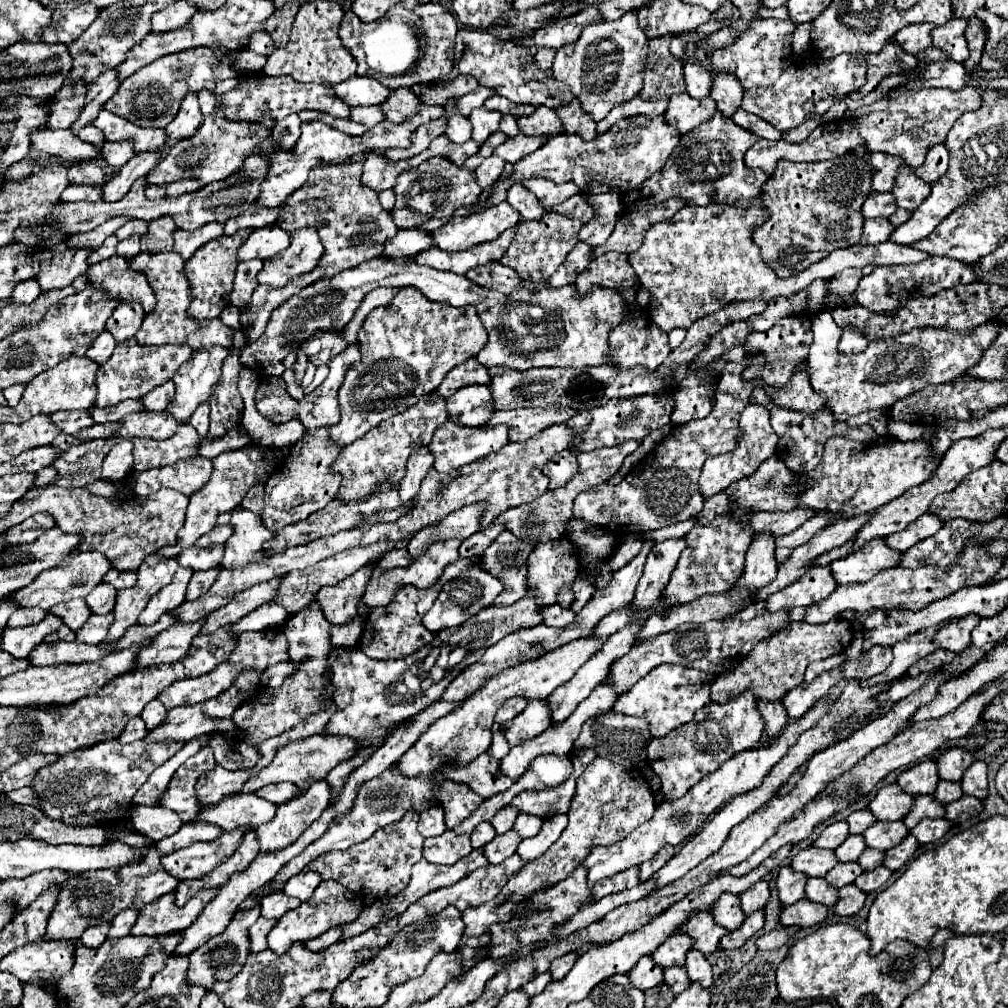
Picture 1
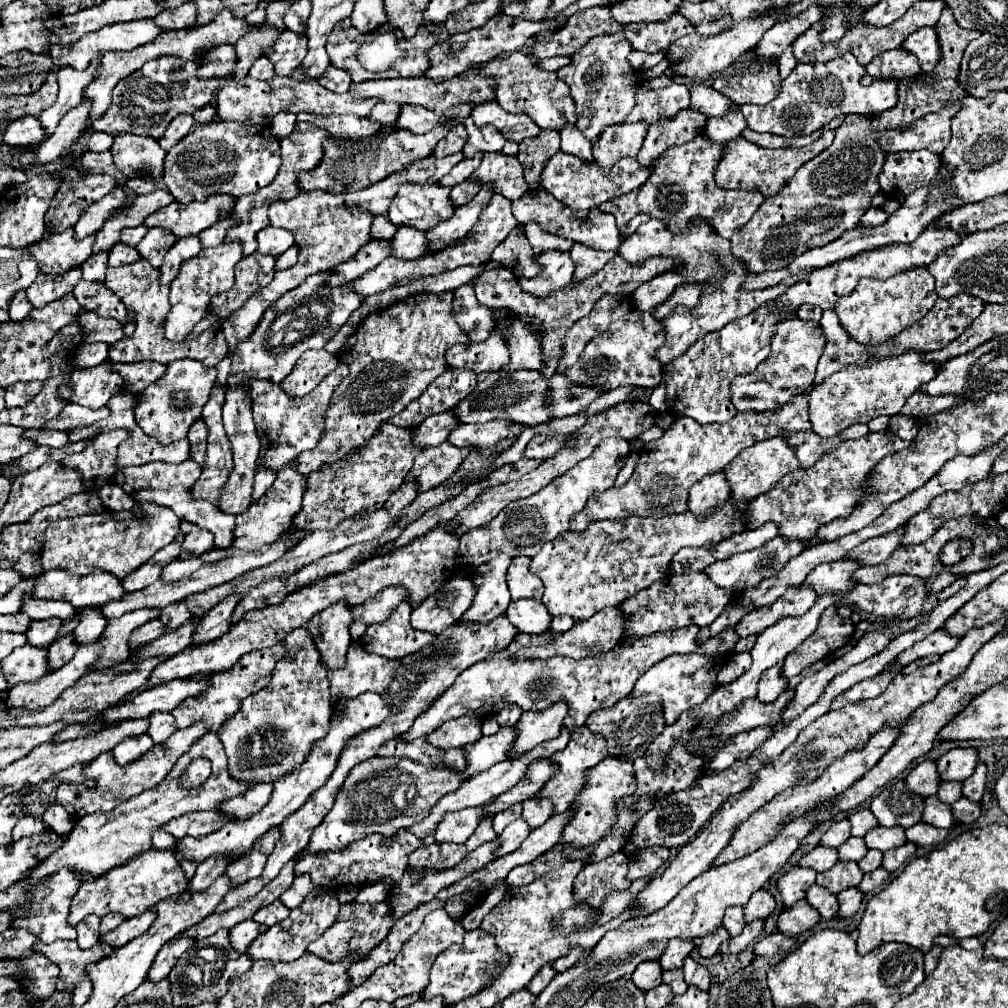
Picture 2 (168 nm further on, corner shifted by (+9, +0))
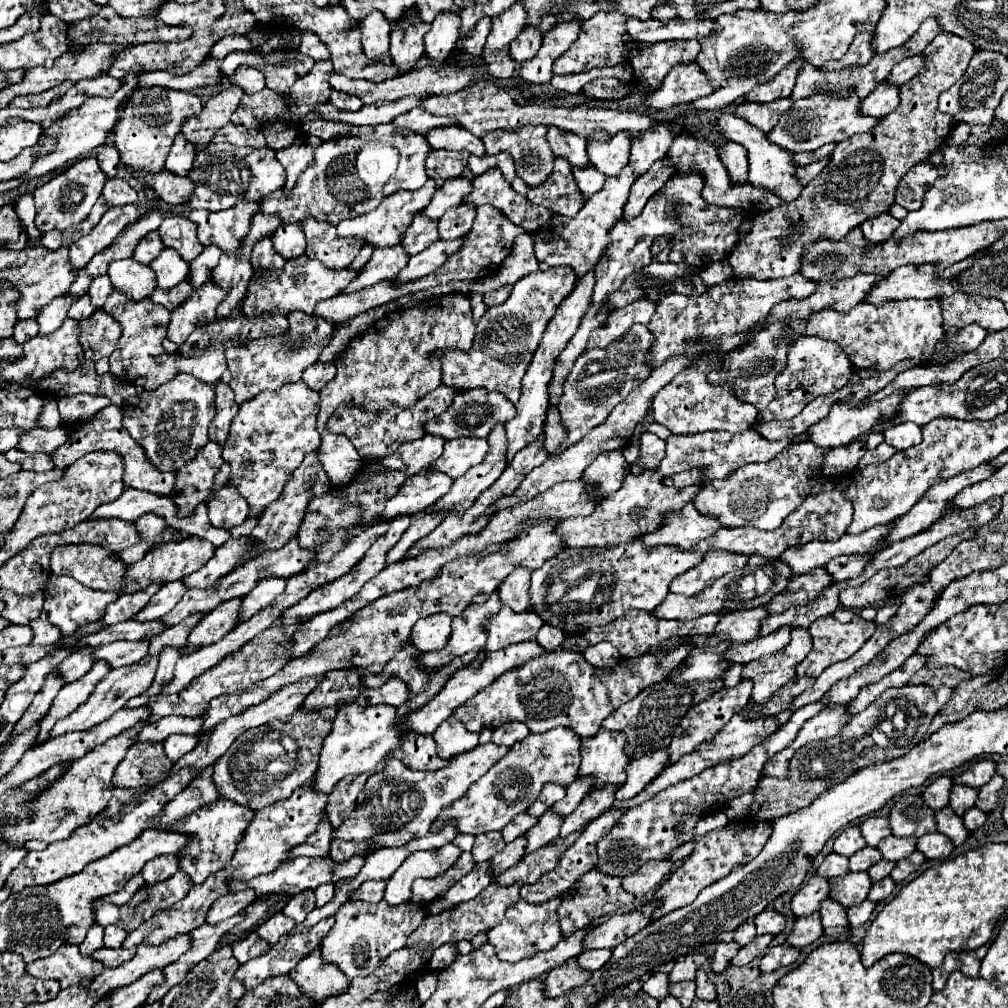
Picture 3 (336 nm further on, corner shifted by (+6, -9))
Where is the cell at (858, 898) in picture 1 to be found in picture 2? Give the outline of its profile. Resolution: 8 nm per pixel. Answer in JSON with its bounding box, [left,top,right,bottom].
[838,888,862,918]

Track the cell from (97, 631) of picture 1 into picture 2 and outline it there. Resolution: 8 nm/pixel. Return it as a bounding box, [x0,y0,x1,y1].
[48,634,78,670]

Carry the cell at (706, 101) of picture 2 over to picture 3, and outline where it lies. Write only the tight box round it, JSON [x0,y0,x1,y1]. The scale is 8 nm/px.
[717,113,803,203]

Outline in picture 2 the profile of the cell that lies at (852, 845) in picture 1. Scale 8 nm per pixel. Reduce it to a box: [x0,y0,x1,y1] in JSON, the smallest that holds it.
[838,838,868,862]

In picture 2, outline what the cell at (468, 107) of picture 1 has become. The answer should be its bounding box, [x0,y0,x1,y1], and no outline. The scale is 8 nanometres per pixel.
[298,102,472,192]

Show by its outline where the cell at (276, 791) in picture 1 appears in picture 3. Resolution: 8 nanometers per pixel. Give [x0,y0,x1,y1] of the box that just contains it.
[169,801,253,883]

